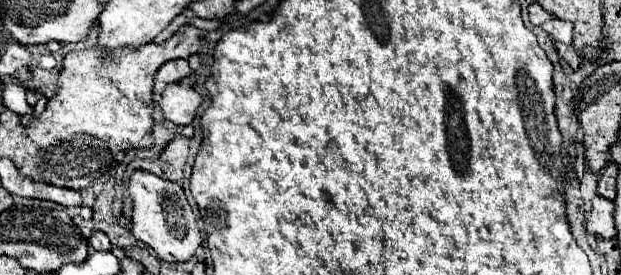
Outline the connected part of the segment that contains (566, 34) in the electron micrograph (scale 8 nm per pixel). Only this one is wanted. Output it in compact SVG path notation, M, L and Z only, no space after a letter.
M550 19L550 21L546 21L544 25L542 25L542 29L546 31L546 33L550 33L556 41L562 41L562 43L566 43L566 45L570 45L572 43L572 23L570 21L560 21L560 19Z

